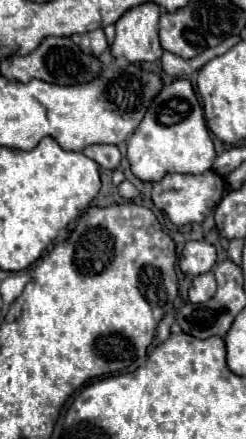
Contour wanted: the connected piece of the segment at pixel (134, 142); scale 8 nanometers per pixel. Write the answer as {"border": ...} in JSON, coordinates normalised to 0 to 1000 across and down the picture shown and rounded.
{"border":[[[728,178],[663,196],[622,223],[573,282],[516,319],[516,360],[541,396],[589,415],[638,415],[671,392],[817,396],[866,378],[874,333],[768,182]]]}

